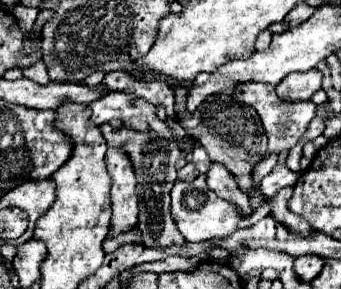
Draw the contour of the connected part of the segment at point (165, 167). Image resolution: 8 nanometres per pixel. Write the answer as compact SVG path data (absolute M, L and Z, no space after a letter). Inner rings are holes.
M108 123L100 125L104 139L108 147L122 147L124 153L130 157L134 173L136 173L136 195L140 197L138 201L138 229L142 233L144 245L154 247L154 249L164 249L172 245L184 245L186 241L180 237L172 217L170 217L170 191L174 183L178 181L178 171L176 171L176 161L180 159L182 151L176 143L166 141L158 137L156 133L140 133L128 127L122 129L112 129Z

